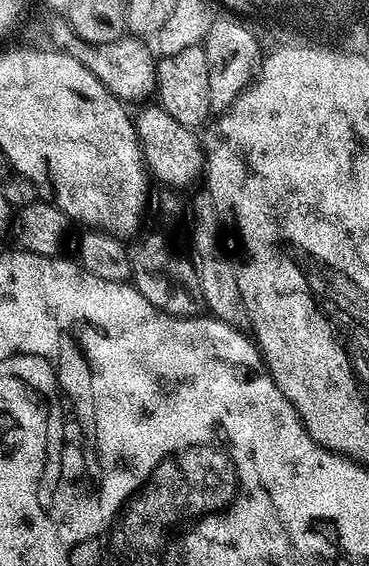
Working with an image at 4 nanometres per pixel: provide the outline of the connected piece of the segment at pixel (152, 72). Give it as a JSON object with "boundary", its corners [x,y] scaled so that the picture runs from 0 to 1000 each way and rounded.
{"boundary":[[[182,32],[141,48],[136,67],[138,81],[149,88],[173,90],[201,101],[201,108],[222,108],[222,115],[233,115],[233,122],[244,122],[244,129],[255,129],[255,136],[276,143],[282,155],[339,184],[388,184],[420,170],[425,106],[417,102],[415,85],[404,78],[398,83],[388,67],[328,65],[295,76],[247,76],[195,60],[195,48]]]}

